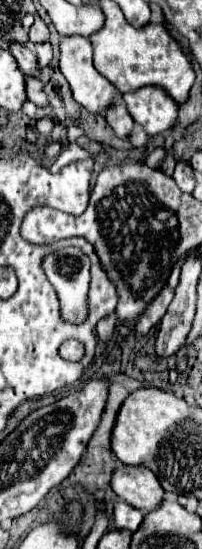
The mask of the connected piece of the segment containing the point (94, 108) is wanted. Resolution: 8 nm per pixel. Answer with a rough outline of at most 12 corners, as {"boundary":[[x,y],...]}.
{"boundary":[[86,38],[60,40],[60,70],[74,100],[92,114],[118,90],[92,64]]}

